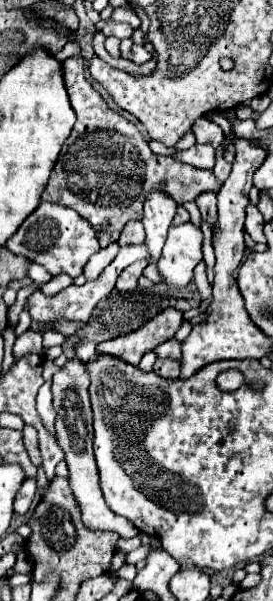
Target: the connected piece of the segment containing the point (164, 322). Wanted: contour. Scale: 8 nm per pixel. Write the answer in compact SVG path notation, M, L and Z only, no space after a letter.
M175 307L163 309L163 313L157 313L143 329L137 329L135 333L127 333L123 337L115 337L115 341L103 341L97 345L97 353L111 353L115 357L121 357L123 361L131 365L139 365L141 357L155 349L159 343L165 343L175 335L175 331L183 323L183 313Z

